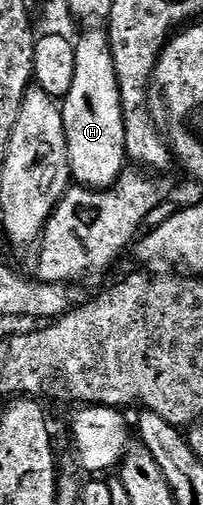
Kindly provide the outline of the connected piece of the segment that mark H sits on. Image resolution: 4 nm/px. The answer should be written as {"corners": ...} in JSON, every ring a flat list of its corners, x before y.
{"corners":[[102,28,88,29,91,30,83,38,75,41,73,87,69,87,67,96,61,101,65,143,69,147,72,178,88,189,107,191,129,165,127,128,123,122,123,104,113,67,111,40]]}

